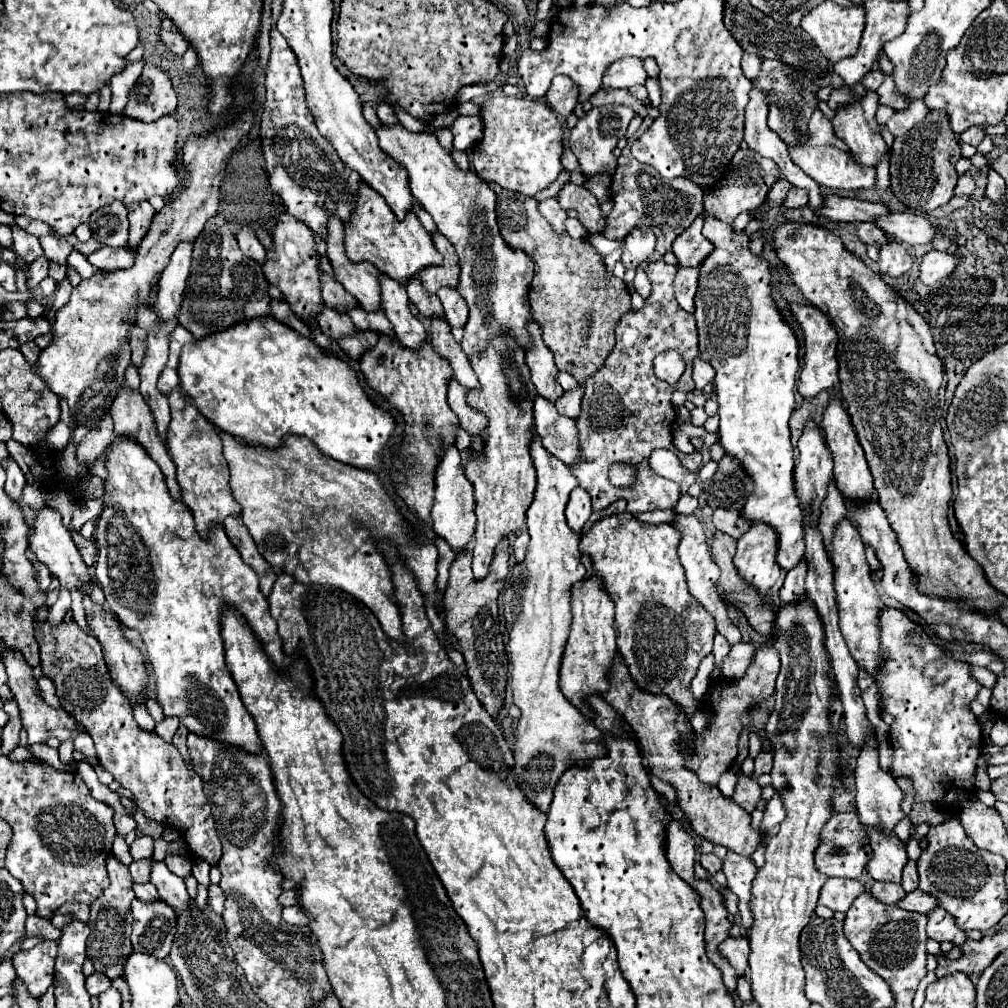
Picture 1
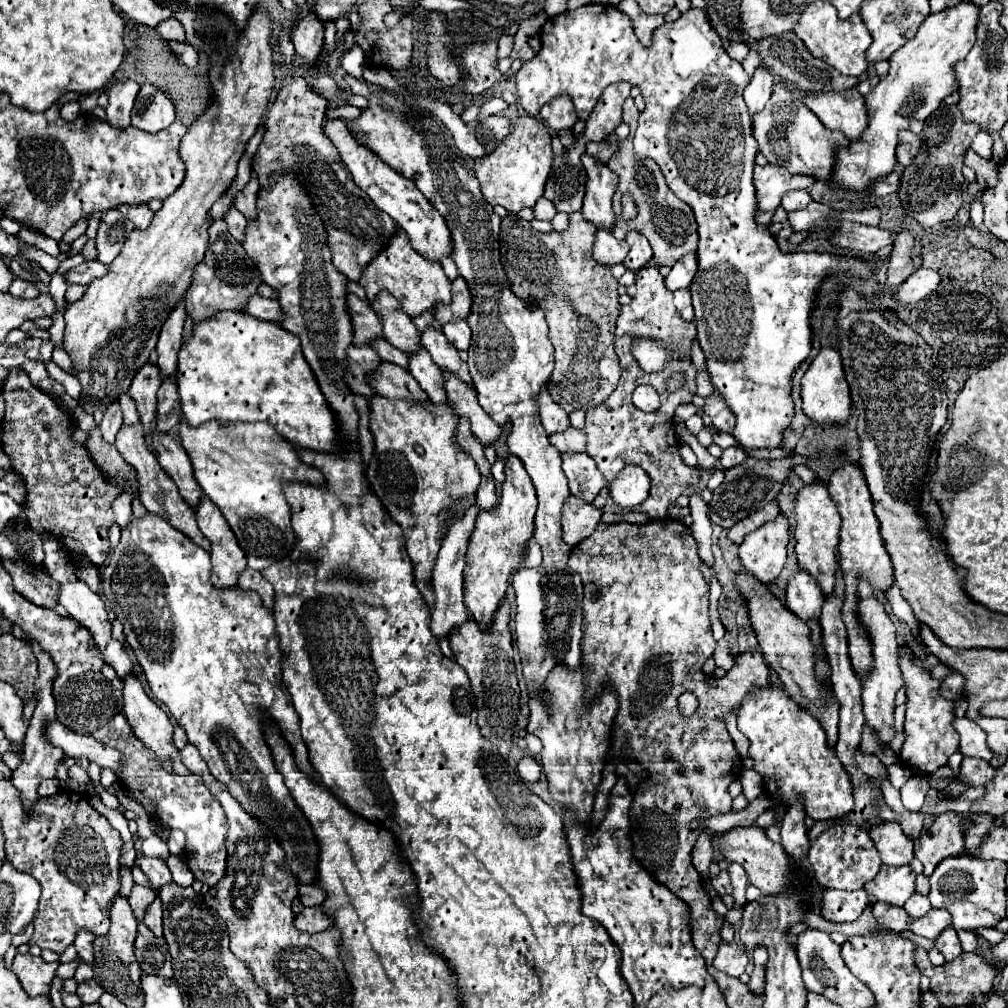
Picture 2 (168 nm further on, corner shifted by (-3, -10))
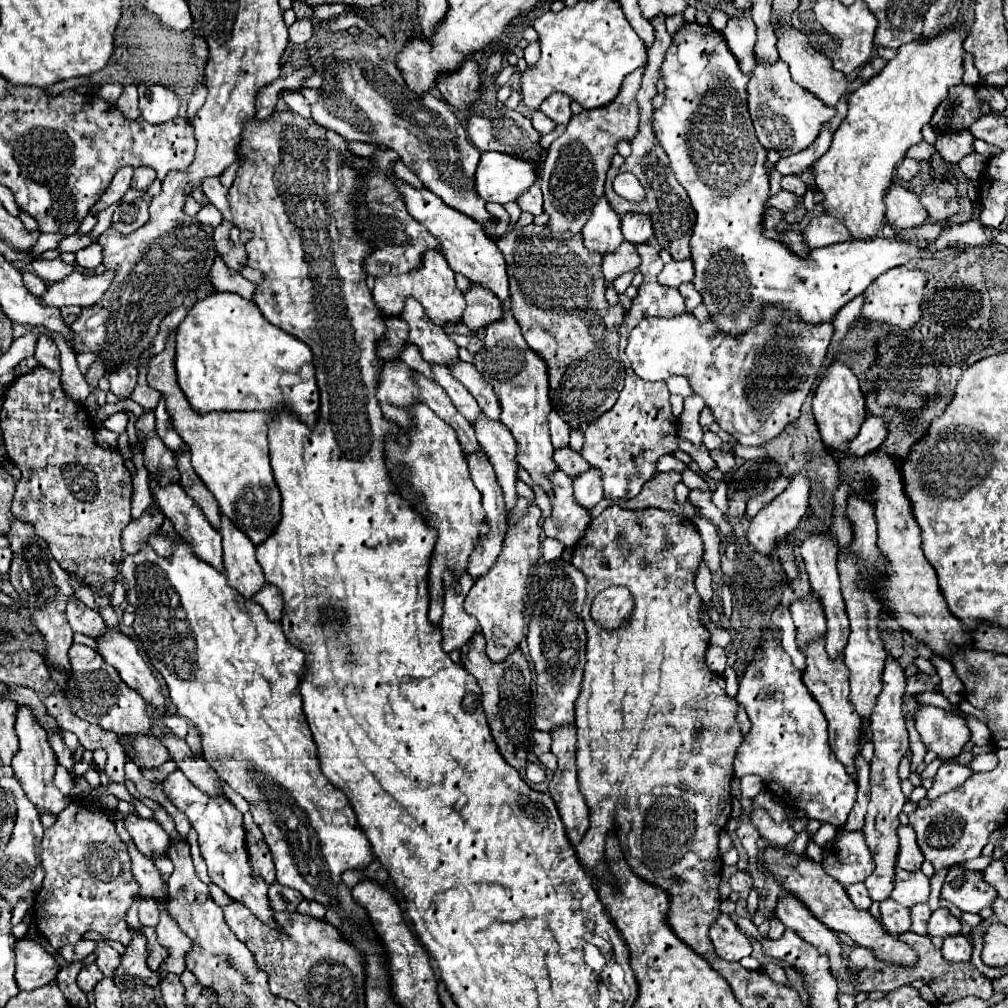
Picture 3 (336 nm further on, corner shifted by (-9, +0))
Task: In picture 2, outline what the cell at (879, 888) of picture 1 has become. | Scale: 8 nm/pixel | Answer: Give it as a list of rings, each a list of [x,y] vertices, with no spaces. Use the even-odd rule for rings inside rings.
[[[876,902],[872,908],[874,908],[874,918],[882,928],[888,928],[894,932],[902,932],[908,928],[908,914],[904,912],[904,908],[896,908],[884,902]]]

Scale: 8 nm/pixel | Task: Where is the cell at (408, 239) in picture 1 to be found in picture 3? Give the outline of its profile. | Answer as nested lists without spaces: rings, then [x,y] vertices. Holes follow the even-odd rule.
[[[426,250],[422,254],[420,266],[410,270],[410,272],[406,272],[406,274],[386,274],[386,276],[376,278],[376,286],[372,290],[372,296],[374,296],[376,306],[382,312],[386,312],[388,316],[398,316],[402,312],[404,300],[408,296],[412,296],[424,306],[424,310],[430,316],[430,320],[440,324],[440,326],[444,322],[460,322],[462,310],[466,306],[464,294],[456,288],[454,270],[450,270],[446,258],[442,258],[442,254],[436,252],[436,250]]]

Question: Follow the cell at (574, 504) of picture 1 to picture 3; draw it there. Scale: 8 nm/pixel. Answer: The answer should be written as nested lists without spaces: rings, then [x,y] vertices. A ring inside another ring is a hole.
[[[558,470],[554,474],[554,506],[552,514],[544,520],[542,530],[548,538],[560,540],[564,546],[574,546],[588,530],[590,510],[582,508],[572,494],[572,478]]]

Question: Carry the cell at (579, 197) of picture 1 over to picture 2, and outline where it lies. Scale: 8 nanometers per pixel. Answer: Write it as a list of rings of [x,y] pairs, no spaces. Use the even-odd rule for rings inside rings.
[[[598,230],[594,242],[594,260],[604,266],[622,264],[628,256],[628,244],[624,240],[616,240],[610,230]]]

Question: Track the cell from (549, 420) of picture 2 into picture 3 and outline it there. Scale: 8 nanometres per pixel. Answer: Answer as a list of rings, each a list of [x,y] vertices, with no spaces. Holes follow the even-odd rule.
[[[552,410],[548,416],[550,424],[550,434],[552,434],[552,444],[554,448],[562,448],[570,440],[570,424],[558,414],[558,410]]]

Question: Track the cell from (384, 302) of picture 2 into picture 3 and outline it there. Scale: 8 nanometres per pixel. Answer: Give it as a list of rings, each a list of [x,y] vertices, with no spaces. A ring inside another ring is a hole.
[[[406,298],[402,318],[408,322],[408,342],[418,346],[422,358],[430,364],[452,364],[458,360],[458,346],[448,338],[448,334],[442,330],[442,326],[436,326],[426,318],[426,312],[422,310],[422,304],[418,304],[414,298]]]

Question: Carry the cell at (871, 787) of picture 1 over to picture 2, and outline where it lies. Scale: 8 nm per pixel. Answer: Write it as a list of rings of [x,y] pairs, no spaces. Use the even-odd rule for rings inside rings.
[[[886,822],[870,828],[870,838],[880,852],[882,864],[886,866],[908,866],[914,858],[912,840],[902,832],[900,824]]]

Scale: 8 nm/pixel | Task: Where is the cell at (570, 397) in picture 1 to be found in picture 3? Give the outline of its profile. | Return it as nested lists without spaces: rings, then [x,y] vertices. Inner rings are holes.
[[[564,446],[564,448],[556,450],[554,452],[554,462],[558,462],[558,466],[560,466],[562,472],[572,474],[572,476],[590,468],[590,464],[584,460],[582,452],[580,450],[574,450],[570,446]]]

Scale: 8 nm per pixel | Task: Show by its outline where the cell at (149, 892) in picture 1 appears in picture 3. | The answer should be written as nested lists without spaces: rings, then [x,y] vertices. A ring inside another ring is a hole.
[[[164,902],[160,904],[160,922],[156,926],[156,932],[158,932],[158,942],[170,952],[170,962],[166,962],[166,966],[162,968],[162,976],[166,976],[168,972],[182,974],[186,970],[184,956],[186,950],[190,950],[190,938],[186,938],[186,934],[182,934],[182,930],[170,918],[170,914],[166,914]]]

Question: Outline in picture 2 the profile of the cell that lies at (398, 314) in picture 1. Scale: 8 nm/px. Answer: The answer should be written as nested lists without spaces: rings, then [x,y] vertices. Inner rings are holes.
[[[424,348],[418,354],[410,356],[410,374],[416,378],[420,388],[428,394],[434,404],[446,404],[448,398],[444,396],[444,380],[442,372],[436,368],[434,360],[428,356]]]

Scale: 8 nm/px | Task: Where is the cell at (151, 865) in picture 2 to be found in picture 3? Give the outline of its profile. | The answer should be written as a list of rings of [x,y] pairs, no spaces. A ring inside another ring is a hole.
[[[136,814],[126,816],[126,828],[138,846],[142,854],[146,854],[150,860],[156,860],[158,856],[166,856],[170,850],[170,838],[162,830],[162,826],[156,820],[144,820]]]

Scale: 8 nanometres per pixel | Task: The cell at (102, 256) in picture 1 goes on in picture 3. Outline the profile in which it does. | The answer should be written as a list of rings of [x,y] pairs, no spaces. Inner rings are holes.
[[[56,258],[56,260],[36,260],[36,262],[32,264],[32,270],[34,270],[42,280],[58,282],[58,280],[66,278],[68,274],[72,274],[72,272],[76,270],[76,266],[78,266],[76,262],[68,264],[68,262],[60,260],[60,258]]]

